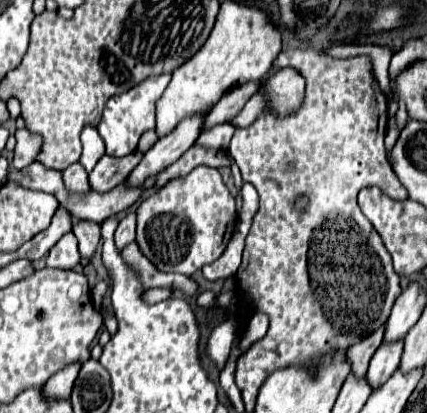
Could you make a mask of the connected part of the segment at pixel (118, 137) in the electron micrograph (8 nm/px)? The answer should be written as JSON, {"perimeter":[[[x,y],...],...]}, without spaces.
{"perimeter":[[[154,75],[152,79],[146,79],[142,81],[140,85],[132,87],[130,91],[126,93],[120,93],[120,95],[114,95],[106,107],[104,107],[104,115],[98,123],[98,133],[102,135],[104,143],[106,143],[106,153],[108,155],[114,155],[114,157],[124,157],[128,153],[132,153],[138,145],[138,139],[140,135],[146,131],[146,129],[154,129],[154,105],[156,101],[162,97],[164,89],[168,87],[170,83],[170,75]]]}

